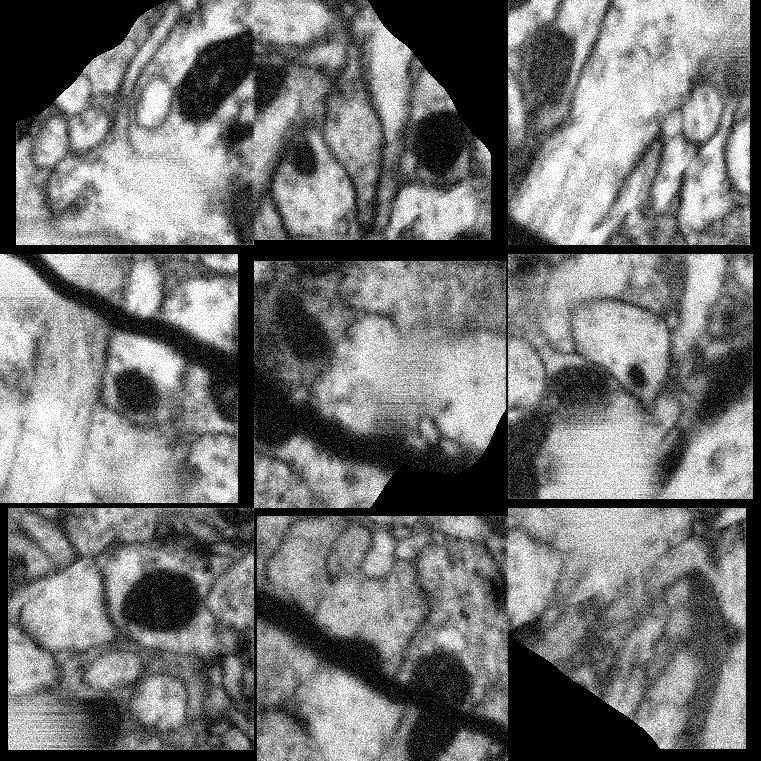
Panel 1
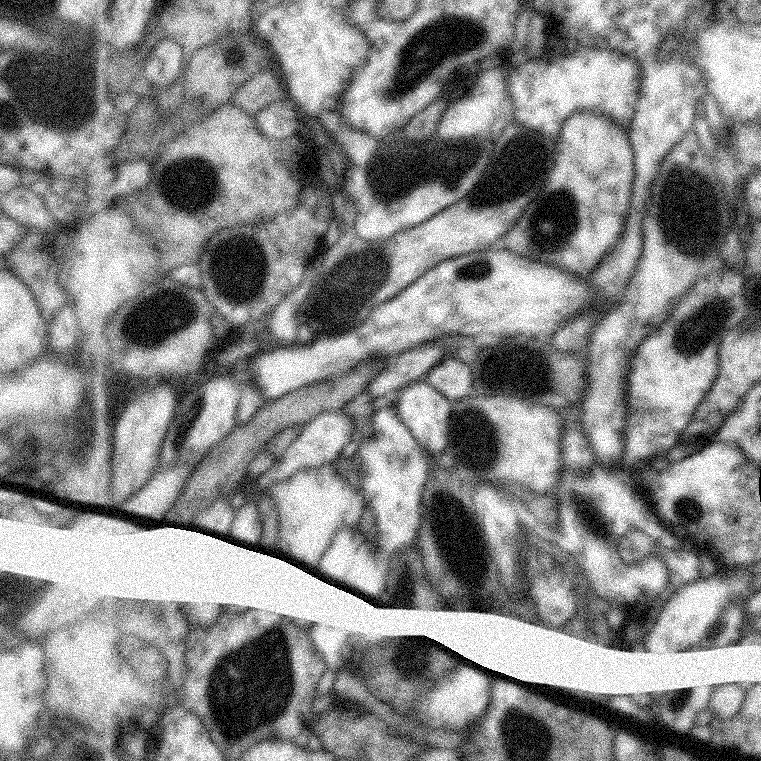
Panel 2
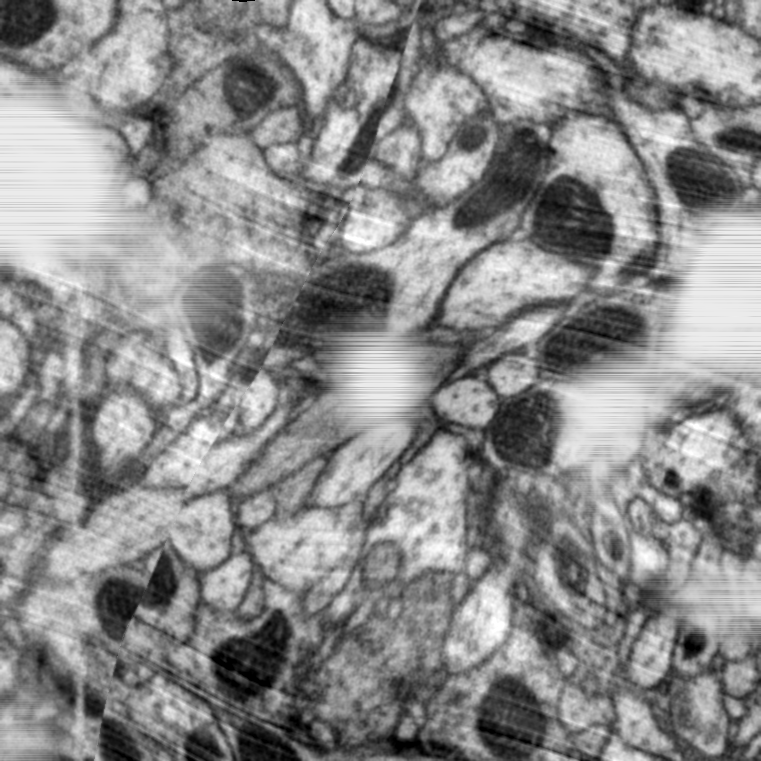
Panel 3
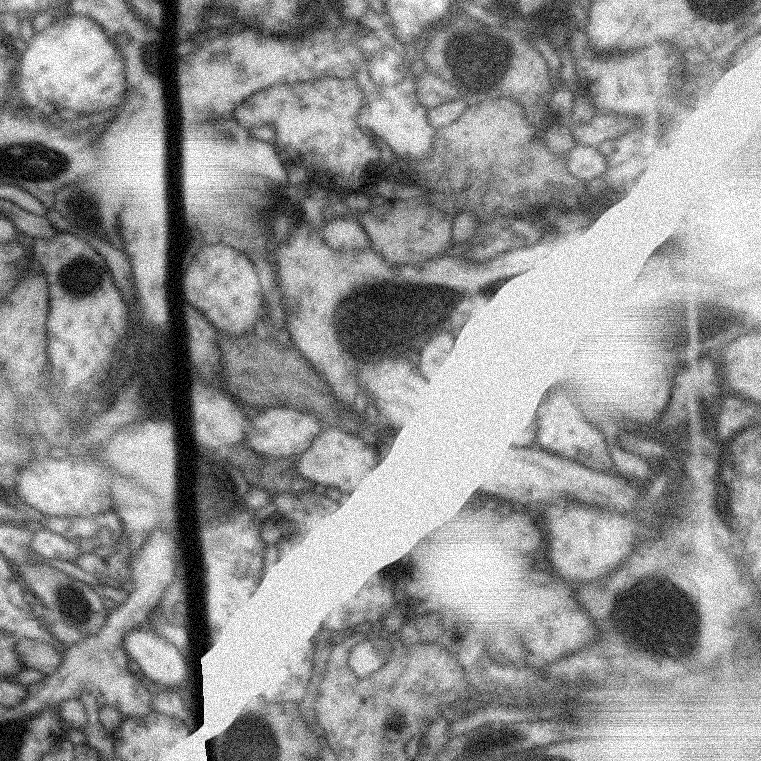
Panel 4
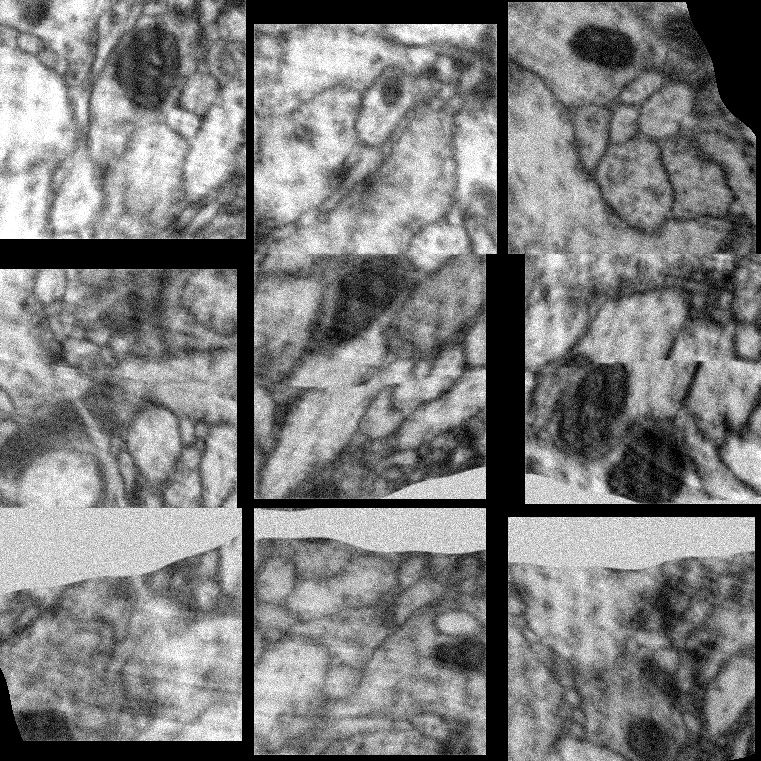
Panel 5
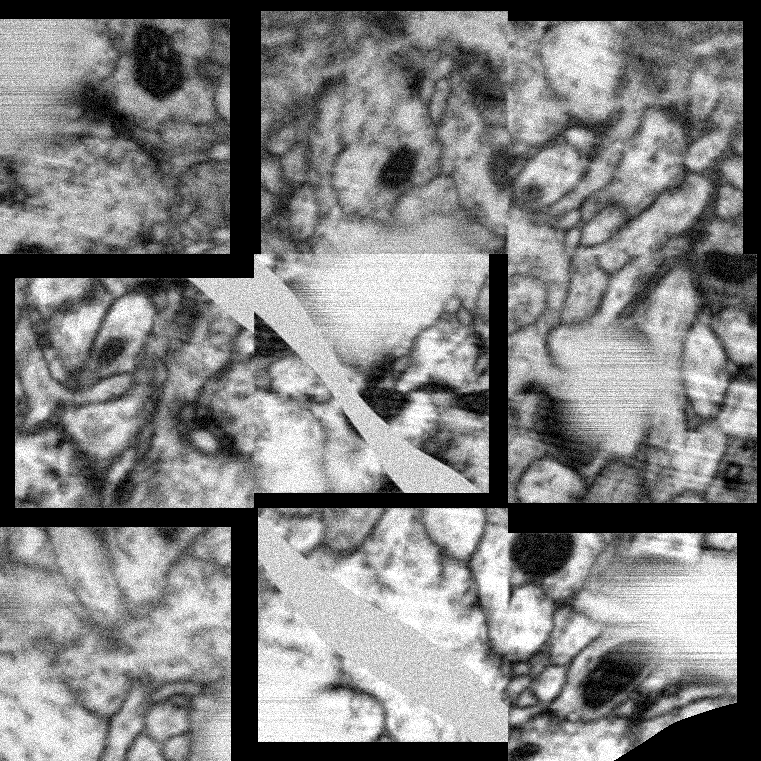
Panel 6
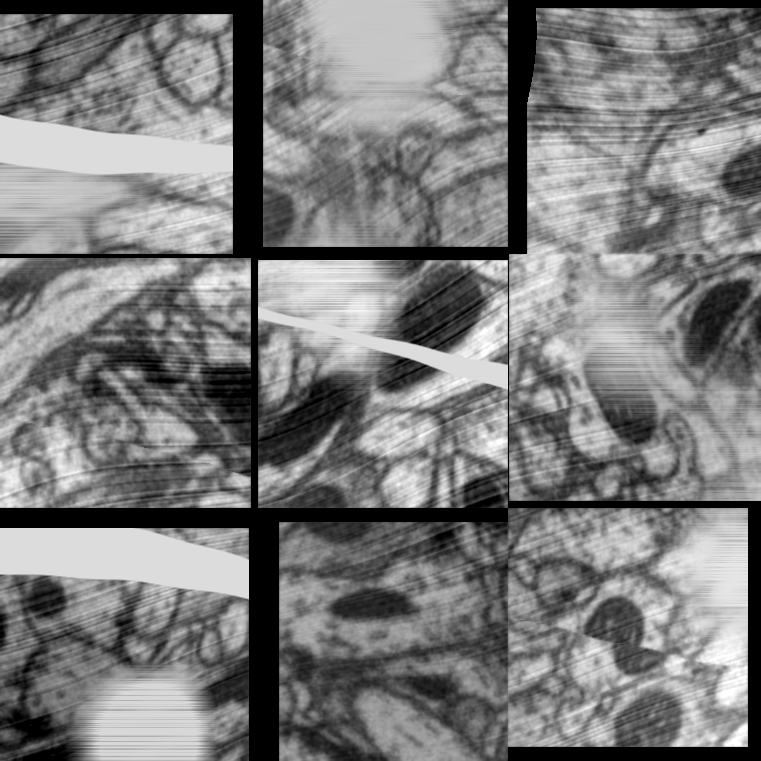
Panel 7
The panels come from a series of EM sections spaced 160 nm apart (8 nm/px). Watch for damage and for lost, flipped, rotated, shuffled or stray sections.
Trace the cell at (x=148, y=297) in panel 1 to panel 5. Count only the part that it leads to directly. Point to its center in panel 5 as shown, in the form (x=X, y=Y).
(x=426, y=423)

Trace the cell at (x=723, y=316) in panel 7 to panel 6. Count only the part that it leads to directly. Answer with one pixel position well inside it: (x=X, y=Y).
(x=609, y=671)

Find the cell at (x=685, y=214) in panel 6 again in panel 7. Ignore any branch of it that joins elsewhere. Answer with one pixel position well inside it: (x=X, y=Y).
(x=277, y=359)

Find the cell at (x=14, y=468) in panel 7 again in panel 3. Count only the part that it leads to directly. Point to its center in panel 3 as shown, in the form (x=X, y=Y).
(x=515, y=278)

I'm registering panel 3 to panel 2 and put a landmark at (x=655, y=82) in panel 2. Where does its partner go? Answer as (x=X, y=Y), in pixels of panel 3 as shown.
(x=642, y=78)

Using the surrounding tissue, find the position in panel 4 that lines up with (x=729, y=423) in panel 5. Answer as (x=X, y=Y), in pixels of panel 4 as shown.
(x=95, y=517)

